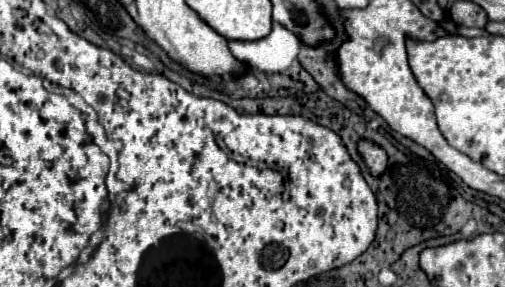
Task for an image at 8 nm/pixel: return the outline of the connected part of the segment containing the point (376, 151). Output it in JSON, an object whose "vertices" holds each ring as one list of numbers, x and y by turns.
{"vertices":[[360,141,358,151,360,151,362,159,366,161,366,165,370,167,370,171,372,171,374,175,382,175,382,173,384,173,386,163,388,163,388,157,386,157,386,153,384,153,382,147,378,147,378,145,372,143,372,141]]}

